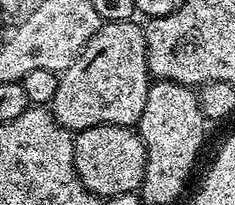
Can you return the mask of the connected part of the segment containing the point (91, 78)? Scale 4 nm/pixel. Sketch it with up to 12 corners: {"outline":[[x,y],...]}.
{"outline":[[104,22],[59,73],[52,117],[75,134],[139,125],[144,29]]}

